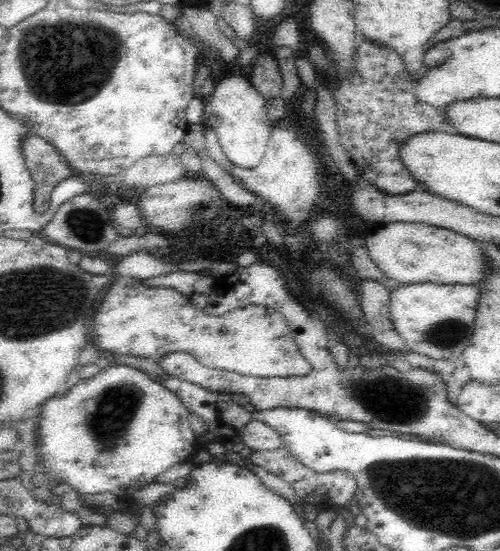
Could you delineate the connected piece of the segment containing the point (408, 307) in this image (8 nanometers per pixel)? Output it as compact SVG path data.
M400 284L390 292L390 314L397 333L413 352L455 360L469 345L481 295L479 285Z

